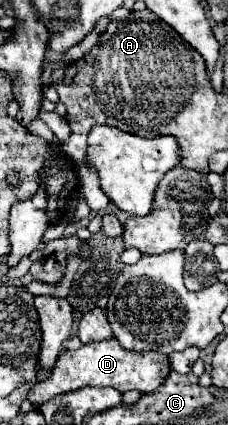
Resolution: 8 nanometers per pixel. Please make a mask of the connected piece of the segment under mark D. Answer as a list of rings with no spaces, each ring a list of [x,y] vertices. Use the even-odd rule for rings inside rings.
[[[104,339],[98,343],[88,343],[82,345],[76,351],[62,351],[56,359],[56,367],[52,369],[50,377],[46,377],[44,381],[36,383],[30,393],[28,393],[28,401],[38,409],[44,401],[52,399],[54,395],[60,393],[68,393],[68,391],[76,391],[82,387],[114,387],[118,391],[140,391],[142,395],[156,391],[164,379],[170,373],[170,363],[166,355],[160,353],[144,353],[144,355],[132,355],[128,351],[124,351],[116,339]]]

